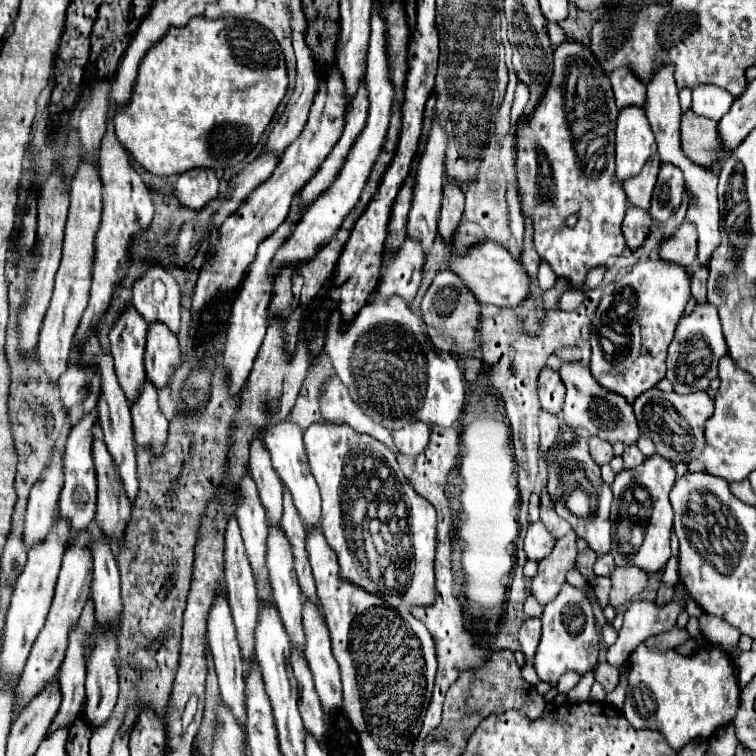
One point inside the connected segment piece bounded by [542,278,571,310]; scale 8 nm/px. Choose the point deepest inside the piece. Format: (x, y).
(550, 298)

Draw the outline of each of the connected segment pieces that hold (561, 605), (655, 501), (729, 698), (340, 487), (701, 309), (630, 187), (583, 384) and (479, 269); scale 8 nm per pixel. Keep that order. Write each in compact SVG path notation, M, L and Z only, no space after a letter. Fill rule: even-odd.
M565 582L557 598L545 606L541 620L543 620L543 634L541 634L539 650L535 654L535 670L539 680L557 686L561 674L569 670L585 674L587 670L593 670L597 666L599 632L595 626L593 606L585 590Z
M653 454L649 456L641 466L635 470L621 470L615 476L615 482L611 484L613 490L613 504L611 504L611 520L613 520L613 544L611 544L611 554L615 558L617 566L639 566L647 572L657 572L661 570L667 560L671 558L671 548L669 548L669 536L673 528L673 506L669 500L669 492L675 484L675 468L669 460ZM619 522L633 522L631 526L641 526L645 536L641 546L637 546L633 552L621 552L621 544L615 544L619 534Z
M639 646L629 656L631 672L629 672L629 688L627 700L623 706L623 714L635 730L651 728L665 736L671 748L681 748L693 740L709 740L719 728L731 724L739 706L739 682L735 676L735 662L731 656L719 648L701 648L691 656L681 656L675 650L647 650Z
M315 422L305 430L305 446L309 452L311 472L317 478L317 484L321 490L321 502L323 502L321 532L325 534L327 544L335 550L335 554L339 558L339 566L341 566L339 574L343 574L343 578L363 586L365 590L369 590L373 594L383 594L381 584L375 584L369 578L369 572L367 572L369 564L367 564L363 546L355 548L353 542L349 540L349 530L351 530L349 488L353 486L359 492L361 490L359 486L369 486L369 480L373 478L373 474L377 474L379 466L389 466L393 470L399 470L395 454L385 444L381 444L379 440L375 440L369 434L357 434L347 424L327 424L327 422ZM327 426L335 426L333 436L327 434ZM345 524L349 524L349 526L345 526Z
M711 304L695 306L695 310L679 320L673 342L669 344L667 356L667 380L673 384L677 394L693 394L699 390L707 390L709 382L717 376L717 362L727 352L725 338L721 332L721 322L717 310Z
M653 154L647 160L647 164L643 166L643 170L635 178L629 178L627 182L623 182L627 198L629 198L629 202L633 206L643 208L643 210L651 208L651 196L653 196L653 188L655 188L659 164L661 164L659 154Z
M565 362L559 368L561 380L565 382L565 402L563 402L563 420L567 426L587 432L589 436L603 438L611 444L623 442L623 444L635 444L639 438L639 426L635 422L635 414L631 410L631 404L617 392L605 390L591 374L589 366L583 362ZM619 422L623 422L627 428L615 428Z
M483 240L479 244L469 246L465 252L457 252L451 250L447 254L447 268L451 272L455 272L463 284L475 294L475 298L479 302L487 302L487 304L495 304L495 306L517 306L527 294L529 294L529 276L525 274L521 262L511 256L511 252L507 248L503 248L501 244L493 242L493 240Z

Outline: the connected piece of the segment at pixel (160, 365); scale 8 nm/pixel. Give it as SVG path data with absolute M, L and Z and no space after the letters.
M151 322L147 330L147 346L145 346L145 370L147 378L163 388L169 384L169 376L173 366L179 362L179 342L177 336L163 324Z

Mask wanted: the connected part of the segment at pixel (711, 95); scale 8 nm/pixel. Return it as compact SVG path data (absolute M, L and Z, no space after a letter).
M699 84L693 88L693 112L703 116L703 118L711 118L715 122L719 122L719 118L723 118L727 114L727 110L733 104L733 94L729 94L727 90L719 90L719 86L711 86L711 84Z

